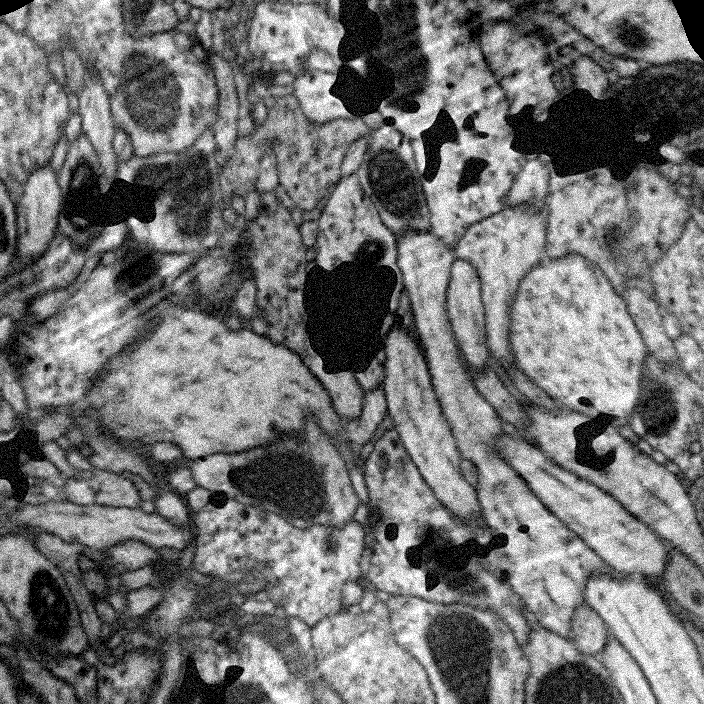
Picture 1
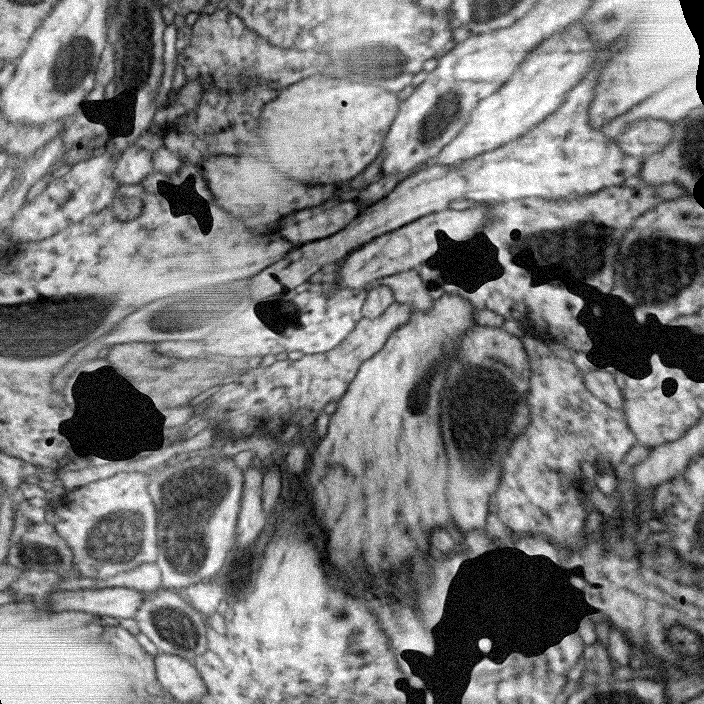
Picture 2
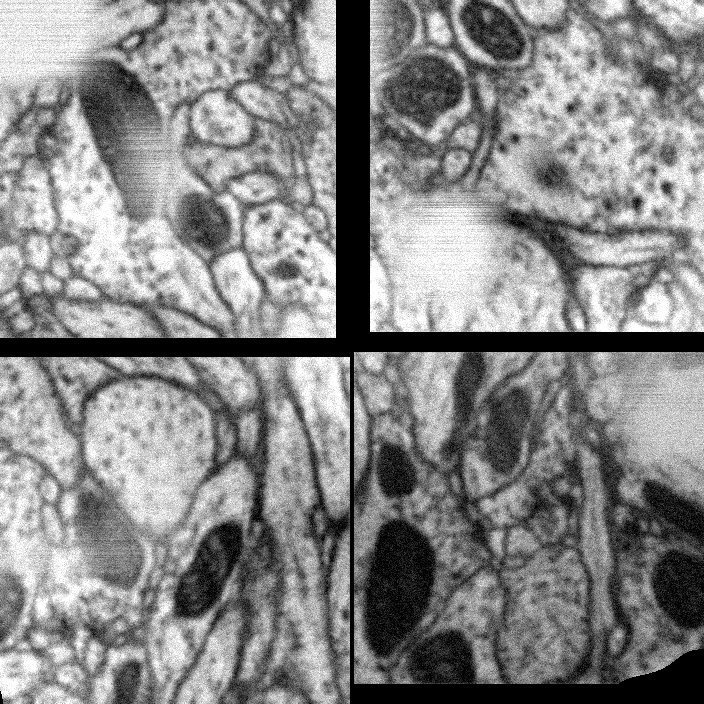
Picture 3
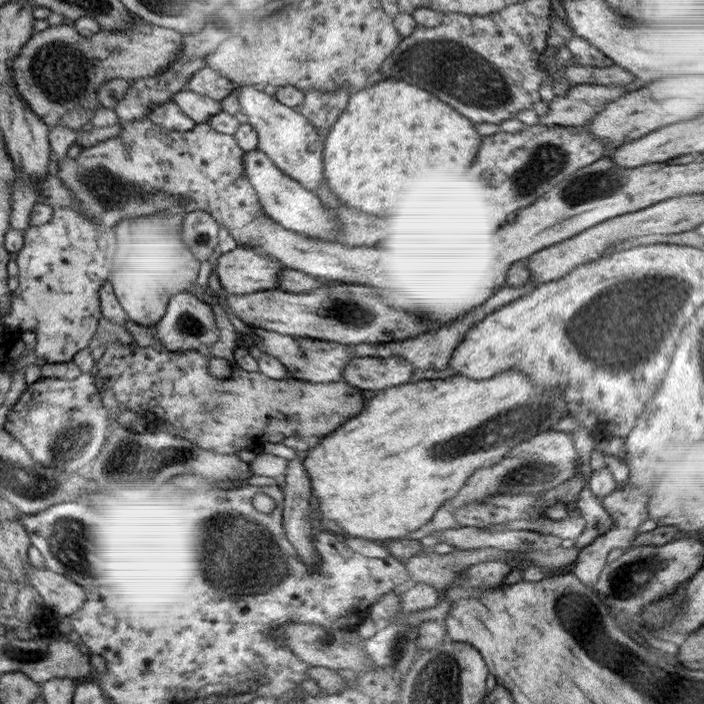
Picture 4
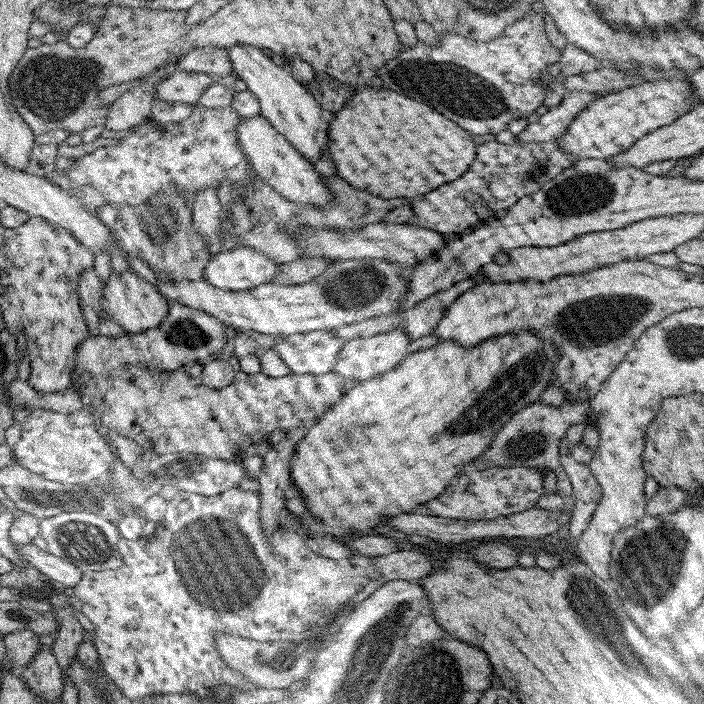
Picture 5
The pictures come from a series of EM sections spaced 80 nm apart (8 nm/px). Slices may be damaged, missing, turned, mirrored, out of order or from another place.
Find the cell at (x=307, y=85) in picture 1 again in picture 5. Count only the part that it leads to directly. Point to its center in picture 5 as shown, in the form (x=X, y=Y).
(x=131, y=301)

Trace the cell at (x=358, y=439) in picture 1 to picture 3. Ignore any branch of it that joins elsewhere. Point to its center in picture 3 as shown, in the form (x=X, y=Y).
(x=377, y=392)

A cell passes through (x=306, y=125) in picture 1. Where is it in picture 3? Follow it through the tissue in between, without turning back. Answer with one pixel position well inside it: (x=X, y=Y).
(x=271, y=150)

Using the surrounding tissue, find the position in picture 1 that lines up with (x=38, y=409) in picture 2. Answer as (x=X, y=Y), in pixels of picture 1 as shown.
(x=303, y=46)

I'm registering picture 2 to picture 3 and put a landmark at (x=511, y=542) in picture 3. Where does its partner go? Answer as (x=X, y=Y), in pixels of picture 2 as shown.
(x=596, y=379)

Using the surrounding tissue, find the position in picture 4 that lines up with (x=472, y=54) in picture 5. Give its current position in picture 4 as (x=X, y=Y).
(x=470, y=27)

